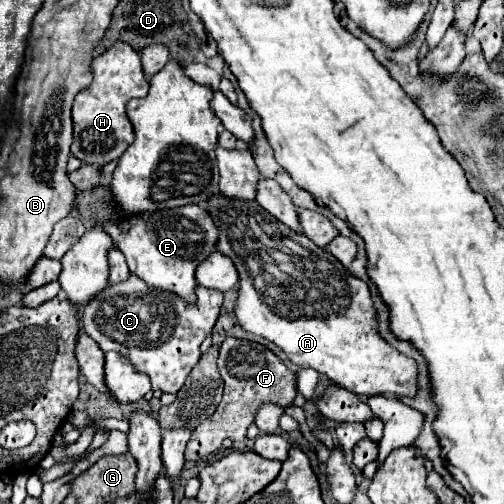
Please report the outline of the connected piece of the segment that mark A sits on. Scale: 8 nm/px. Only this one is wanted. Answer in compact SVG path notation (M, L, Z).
M260 180L256 200L262 208L254 200L224 200L220 194L214 194L208 204L208 212L220 232L216 246L220 252L230 256L238 268L240 292L236 300L236 318L240 326L278 344L292 364L300 368L314 368L316 372L326 374L334 384L358 396L414 398L418 394L418 364L380 336L378 314L368 284L348 274L340 260L316 246L310 238L290 230L300 228L298 210L292 198L276 182Z

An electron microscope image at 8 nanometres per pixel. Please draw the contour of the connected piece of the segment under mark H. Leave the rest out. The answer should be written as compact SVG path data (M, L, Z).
M116 42L104 54L96 56L94 62L94 80L92 84L78 92L72 106L74 120L74 142L72 154L88 164L106 164L110 160L118 160L118 156L132 144L134 126L126 116L126 104L132 98L148 96L148 80L142 72L140 52L136 52L130 44Z

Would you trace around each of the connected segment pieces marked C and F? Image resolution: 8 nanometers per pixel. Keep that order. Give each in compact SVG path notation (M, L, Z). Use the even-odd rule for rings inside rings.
M130 276L124 284L112 284L82 312L86 334L98 342L104 352L120 352L132 360L136 370L146 372L152 380L152 390L176 394L192 368L200 360L200 344L212 334L220 316L222 292L196 288L198 302L186 304L172 292L148 288L138 276Z
M228 336L220 346L218 370L224 380L224 398L216 408L214 416L210 416L204 424L200 424L191 434L186 446L185 460L202 460L222 448L224 438L234 442L246 440L246 430L254 424L258 410L264 404L276 404L280 408L288 408L296 396L296 372L292 372L272 350L262 344L238 340Z

